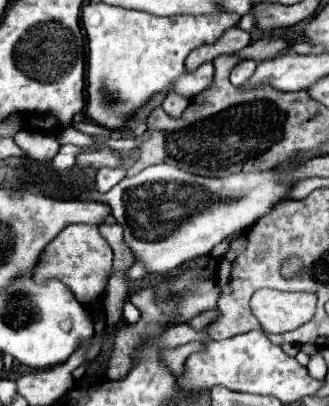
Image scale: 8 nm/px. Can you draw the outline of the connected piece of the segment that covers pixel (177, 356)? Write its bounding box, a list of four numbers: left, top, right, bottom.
[164,343,204,375]

